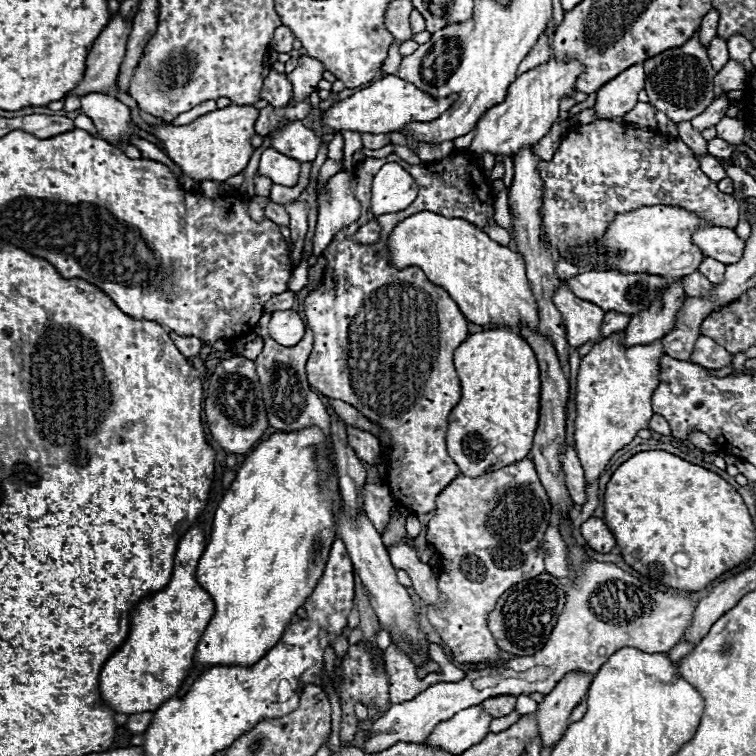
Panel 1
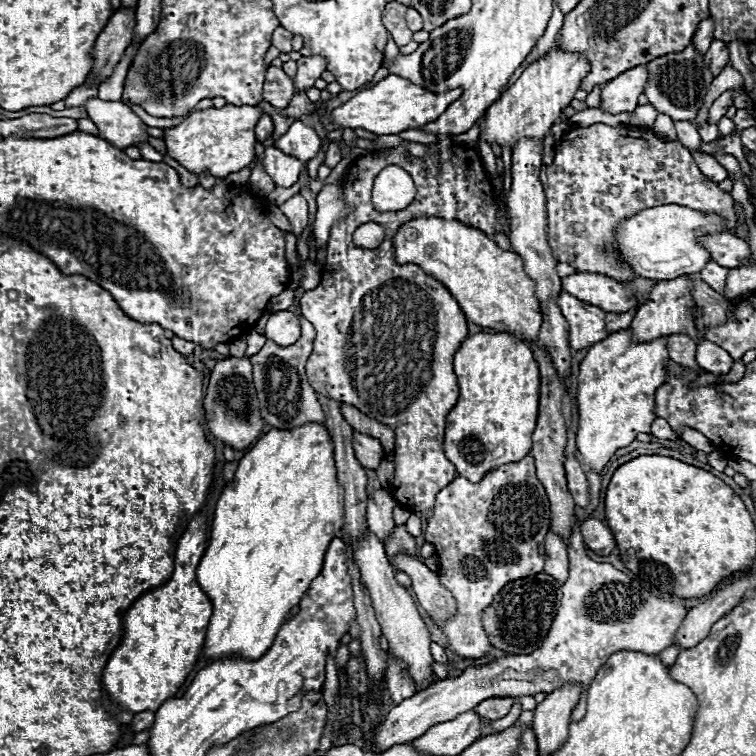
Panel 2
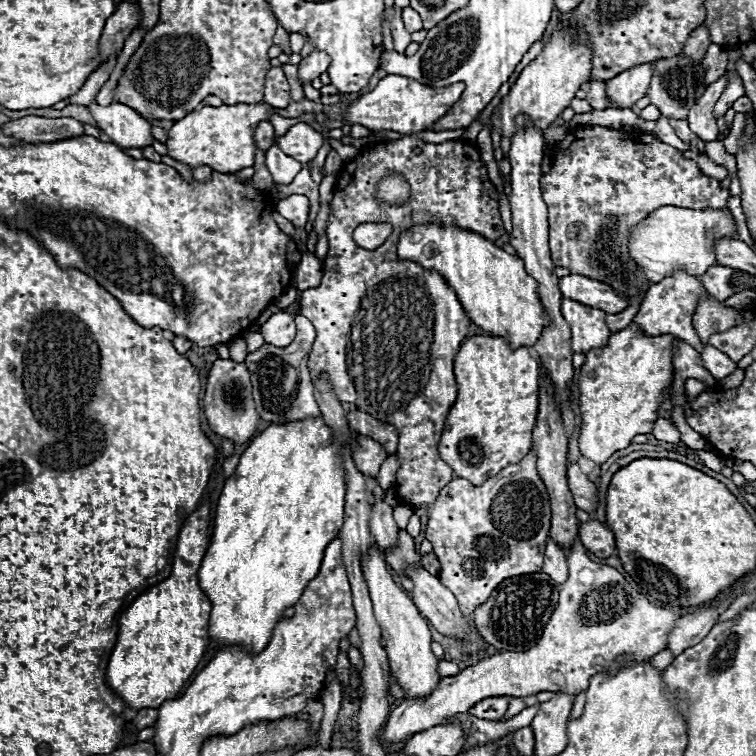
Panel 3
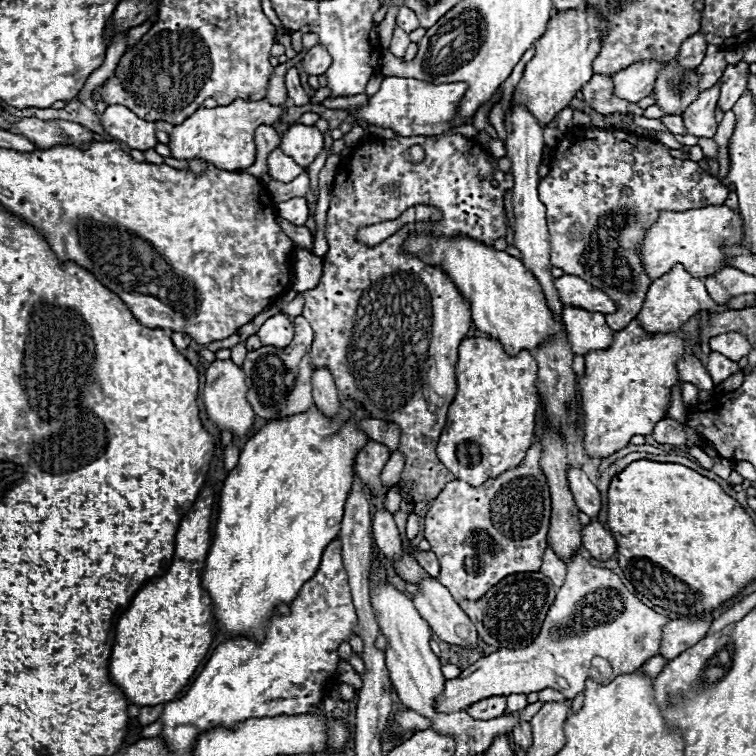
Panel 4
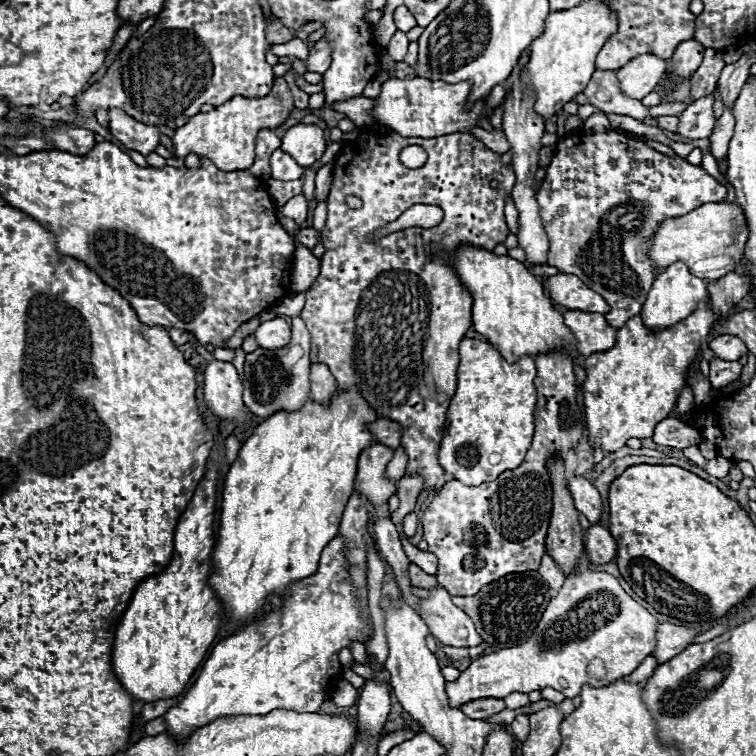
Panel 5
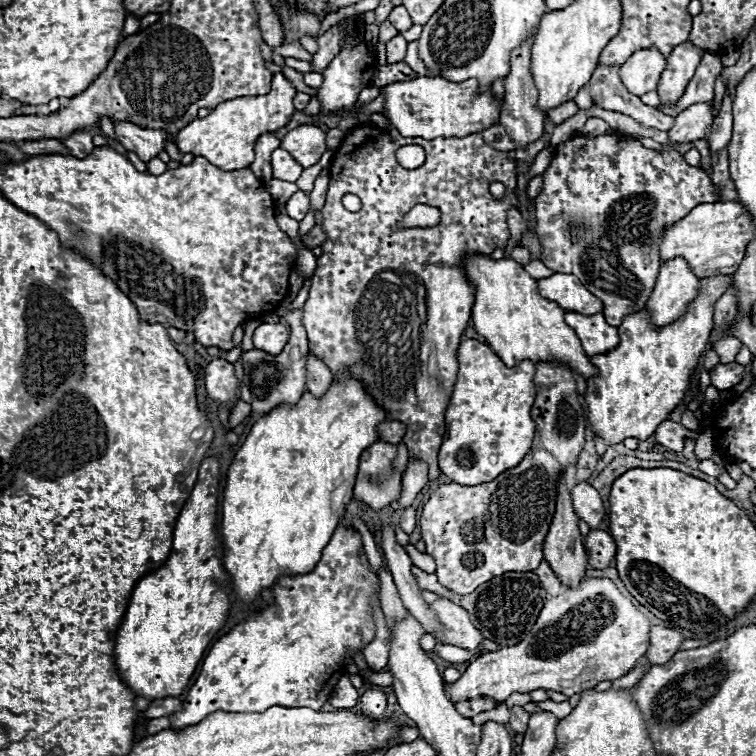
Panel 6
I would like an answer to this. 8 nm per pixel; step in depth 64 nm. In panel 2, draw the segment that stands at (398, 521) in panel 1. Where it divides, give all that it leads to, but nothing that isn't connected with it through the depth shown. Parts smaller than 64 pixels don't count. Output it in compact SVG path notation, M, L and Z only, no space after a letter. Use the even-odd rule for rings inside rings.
M396 526L392 536L386 540L386 556L390 562L394 562L394 556L406 554L406 556L416 556L416 546L414 546L414 536L406 532L406 526Z

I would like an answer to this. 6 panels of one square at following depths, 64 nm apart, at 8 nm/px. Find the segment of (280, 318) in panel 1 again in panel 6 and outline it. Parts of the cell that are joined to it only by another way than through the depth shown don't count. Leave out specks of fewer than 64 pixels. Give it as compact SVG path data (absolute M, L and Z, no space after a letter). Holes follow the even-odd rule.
M260 324L252 336L254 348L278 356L288 342L288 330L282 324Z

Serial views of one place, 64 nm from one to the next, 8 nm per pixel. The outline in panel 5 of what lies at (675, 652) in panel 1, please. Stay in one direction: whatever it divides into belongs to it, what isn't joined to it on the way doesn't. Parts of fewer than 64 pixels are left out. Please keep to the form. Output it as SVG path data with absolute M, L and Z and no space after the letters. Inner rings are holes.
M648 656L630 676L626 676L626 678L622 678L624 682L632 682L632 684L638 684L638 682L644 682L644 680L648 680L648 676L652 676L652 672L656 670L656 660L652 658L652 656Z

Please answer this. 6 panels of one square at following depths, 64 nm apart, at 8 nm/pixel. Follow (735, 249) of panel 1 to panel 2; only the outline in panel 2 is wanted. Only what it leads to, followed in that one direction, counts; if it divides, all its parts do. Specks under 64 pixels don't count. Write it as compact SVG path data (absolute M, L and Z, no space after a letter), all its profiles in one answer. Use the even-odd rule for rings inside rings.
M732 232L704 236L704 238L700 238L700 244L704 244L704 248L708 248L712 260L716 260L718 264L724 264L726 268L746 266L752 258L746 240L736 238Z

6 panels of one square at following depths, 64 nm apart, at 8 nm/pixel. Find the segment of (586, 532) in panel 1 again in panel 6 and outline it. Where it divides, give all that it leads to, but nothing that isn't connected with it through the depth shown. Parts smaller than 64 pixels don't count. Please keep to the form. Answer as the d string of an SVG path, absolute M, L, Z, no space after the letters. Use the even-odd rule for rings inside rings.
M590 530L590 534L584 540L584 546L590 556L590 566L596 570L608 568L616 556L614 538L604 530Z

